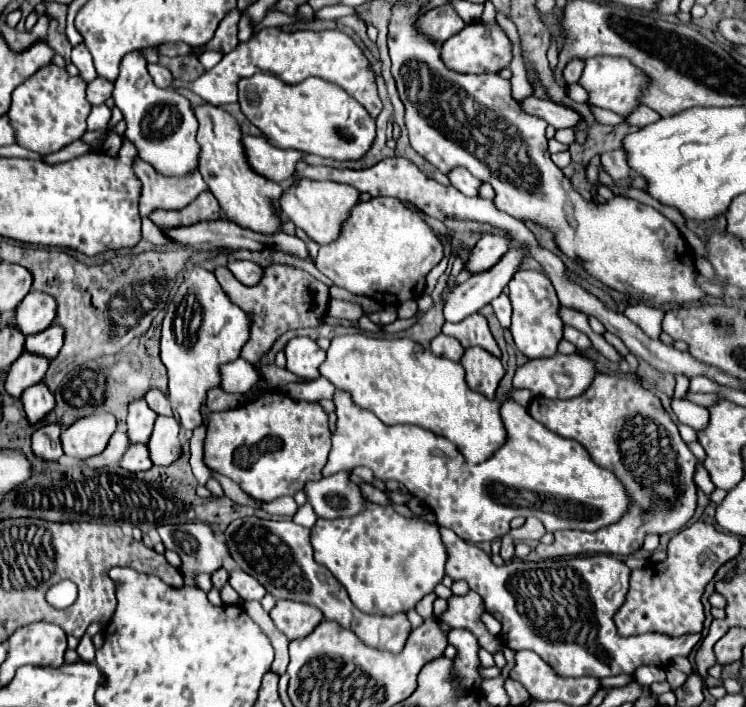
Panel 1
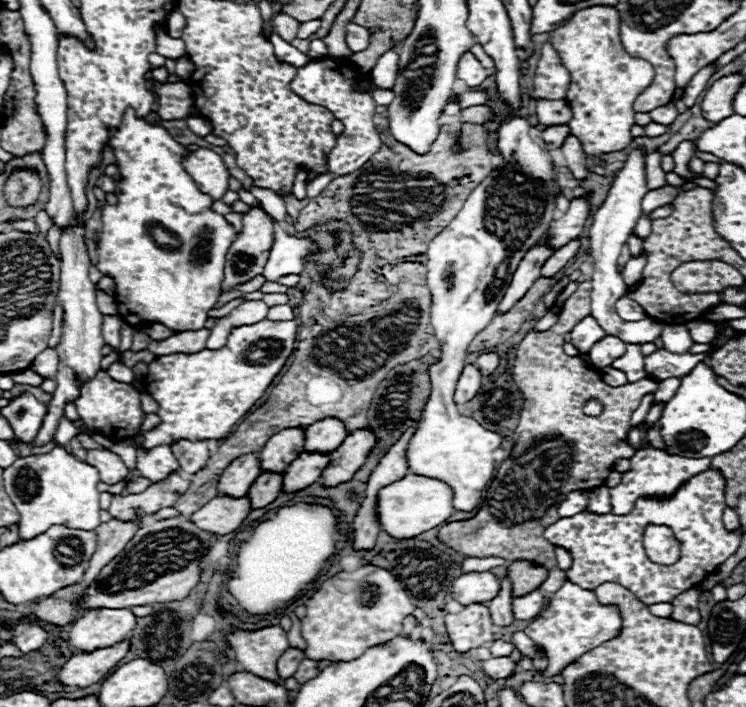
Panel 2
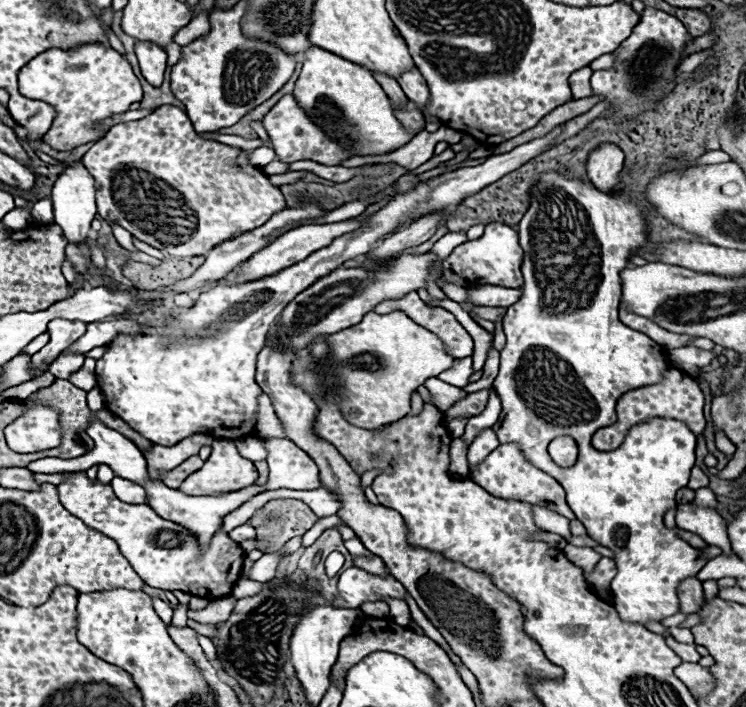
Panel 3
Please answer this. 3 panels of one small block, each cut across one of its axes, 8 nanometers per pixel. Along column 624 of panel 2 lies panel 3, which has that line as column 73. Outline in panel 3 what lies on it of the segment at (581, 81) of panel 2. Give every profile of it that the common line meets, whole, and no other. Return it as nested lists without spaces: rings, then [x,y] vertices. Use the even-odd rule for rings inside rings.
[[[100,44],[80,46],[70,52],[48,50],[38,54],[20,70],[18,80],[24,96],[48,102],[56,108],[58,116],[52,128],[42,136],[42,140],[56,150],[72,150],[80,144],[100,140],[106,132],[100,130],[98,124],[104,118],[126,112],[130,104],[142,98],[142,86],[126,58]]]

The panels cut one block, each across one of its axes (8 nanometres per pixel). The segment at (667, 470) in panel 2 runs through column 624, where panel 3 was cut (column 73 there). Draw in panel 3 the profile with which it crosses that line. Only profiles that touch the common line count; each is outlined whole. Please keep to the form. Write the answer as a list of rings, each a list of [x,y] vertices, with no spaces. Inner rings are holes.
[[[66,472],[66,480],[58,486],[58,496],[64,508],[84,520],[92,530],[116,540],[120,552],[140,578],[160,590],[182,590],[200,598],[228,596],[240,578],[244,550],[222,532],[214,534],[210,548],[200,552],[196,538],[182,526],[160,518],[148,504],[124,504],[120,502],[110,484],[92,482],[86,472]],[[202,554],[202,556],[200,556]]]

